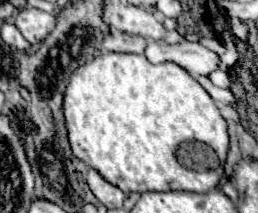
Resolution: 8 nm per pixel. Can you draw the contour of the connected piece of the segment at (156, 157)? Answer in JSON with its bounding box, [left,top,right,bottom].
[63,53,229,193]

